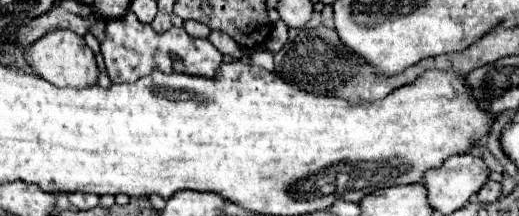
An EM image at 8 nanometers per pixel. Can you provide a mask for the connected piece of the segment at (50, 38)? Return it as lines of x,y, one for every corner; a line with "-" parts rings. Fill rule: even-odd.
60,31
60,33
48,33
40,37
40,41
34,41
24,49
24,59
34,69
36,75
44,77
46,81
58,85
58,87
76,87
82,89
86,85
94,85
98,77
98,67
94,53
90,47
86,47
84,39
78,37
72,31

